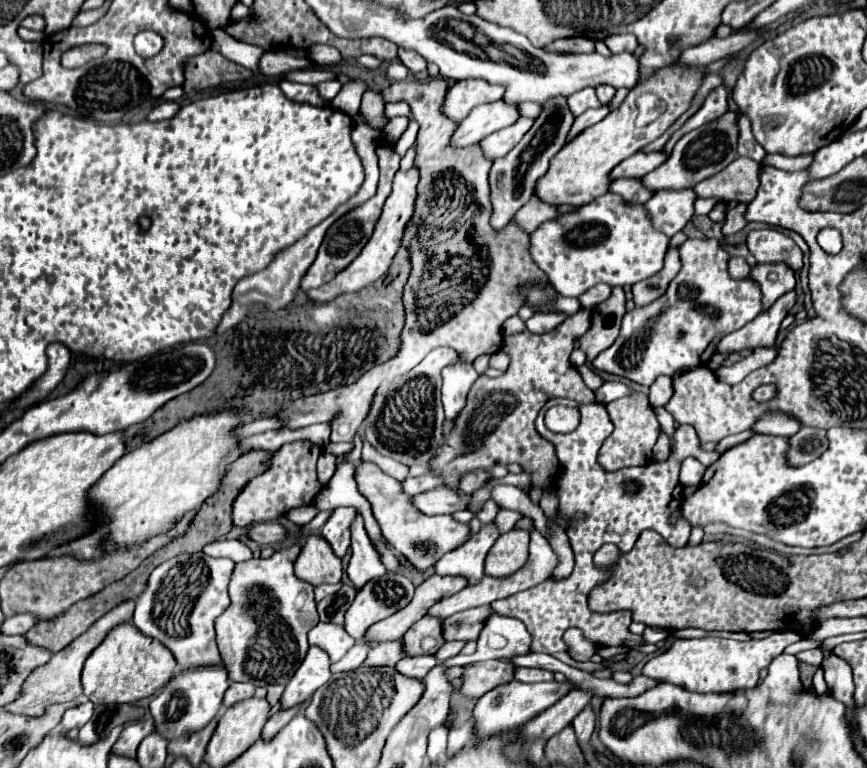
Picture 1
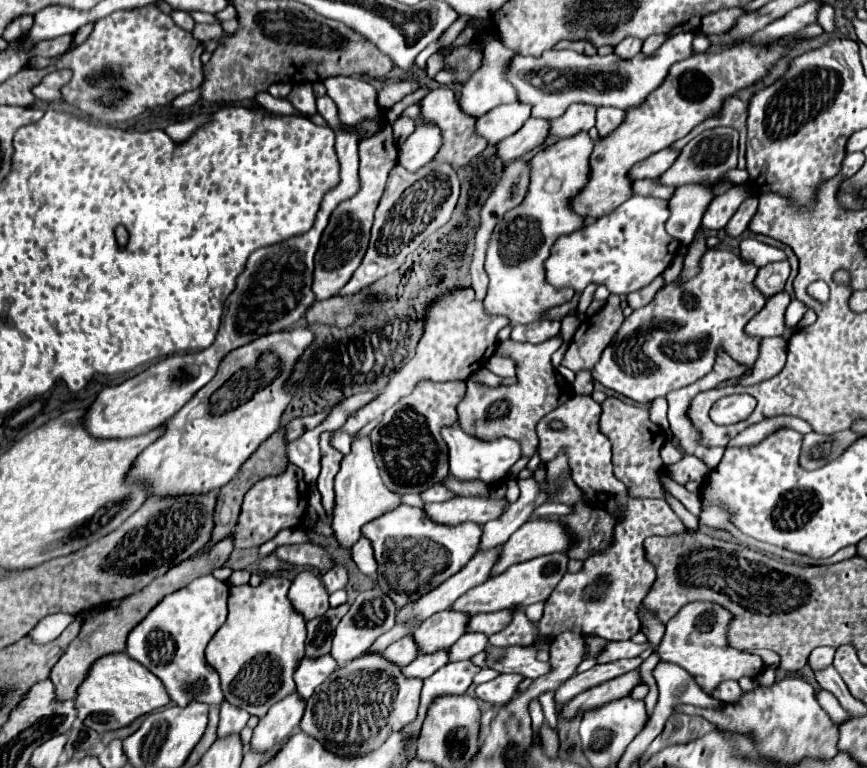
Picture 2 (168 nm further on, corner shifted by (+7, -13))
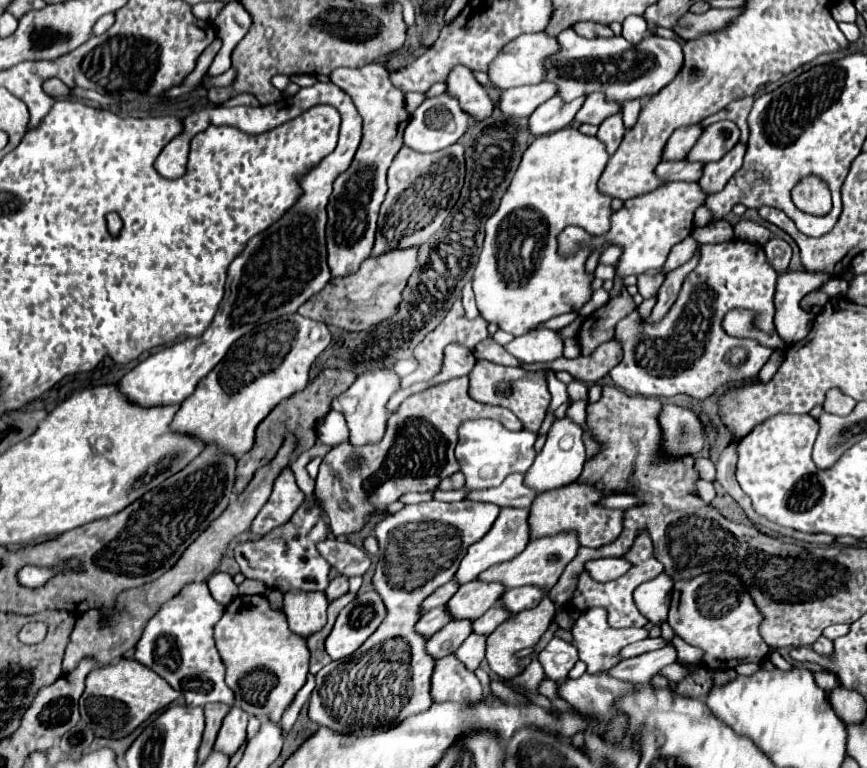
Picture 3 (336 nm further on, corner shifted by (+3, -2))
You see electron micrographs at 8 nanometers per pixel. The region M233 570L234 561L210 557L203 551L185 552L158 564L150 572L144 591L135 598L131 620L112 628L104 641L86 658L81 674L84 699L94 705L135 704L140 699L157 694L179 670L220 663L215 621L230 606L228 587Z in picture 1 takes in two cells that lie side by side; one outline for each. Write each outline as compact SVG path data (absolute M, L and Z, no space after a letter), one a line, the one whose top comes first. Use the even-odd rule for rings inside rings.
M203 551L185 552L173 559L167 559L150 572L146 587L135 598L135 611L131 622L143 635L158 639L174 655L177 670L198 666L213 666L221 662L218 650L215 621L230 606L229 581L234 570L234 561L228 558L216 558Z
M129 620L112 628L86 658L81 674L83 697L94 705L135 704L157 694L177 671L176 658L167 647L158 639L143 635Z

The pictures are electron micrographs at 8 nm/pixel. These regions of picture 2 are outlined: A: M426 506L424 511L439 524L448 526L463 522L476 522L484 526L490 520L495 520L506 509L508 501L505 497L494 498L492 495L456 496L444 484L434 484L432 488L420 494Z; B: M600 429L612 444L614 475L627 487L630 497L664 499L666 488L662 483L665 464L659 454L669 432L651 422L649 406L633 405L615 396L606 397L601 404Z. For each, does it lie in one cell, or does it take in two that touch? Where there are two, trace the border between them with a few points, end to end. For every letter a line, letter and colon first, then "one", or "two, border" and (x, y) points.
A: two, border (456, 496), (444, 501), (426, 503)
B: one

